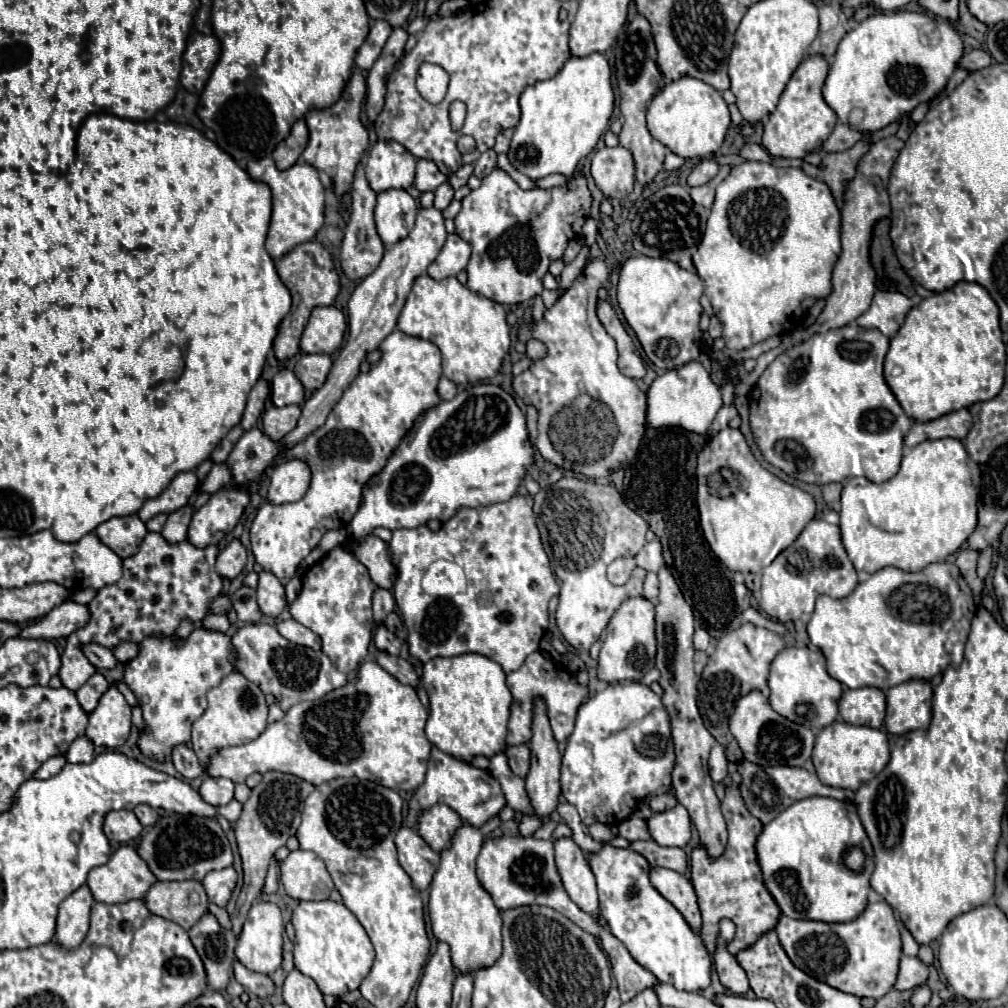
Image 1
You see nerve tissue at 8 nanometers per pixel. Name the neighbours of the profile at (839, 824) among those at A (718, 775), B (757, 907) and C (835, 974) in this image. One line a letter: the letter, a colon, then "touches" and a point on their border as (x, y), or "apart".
A: apart
B: touches (762, 873)
C: touches (822, 921)

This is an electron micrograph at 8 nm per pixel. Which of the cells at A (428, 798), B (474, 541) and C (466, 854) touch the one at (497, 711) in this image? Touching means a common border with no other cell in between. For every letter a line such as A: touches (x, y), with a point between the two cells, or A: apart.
A: touches (450, 755)
B: touches (468, 653)
C: apart

